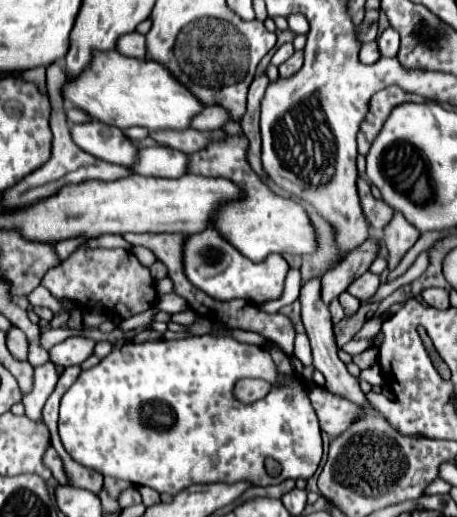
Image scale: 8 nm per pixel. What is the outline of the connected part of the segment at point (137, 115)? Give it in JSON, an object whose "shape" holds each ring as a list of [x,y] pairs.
{"shape":[[[119,51],[93,55],[93,65],[89,65],[75,81],[65,83],[63,97],[89,111],[93,119],[119,129],[145,127],[149,131],[187,131],[191,129],[193,117],[205,109],[205,103],[197,101],[197,95],[189,93],[165,65],[151,59],[133,59]]]}

